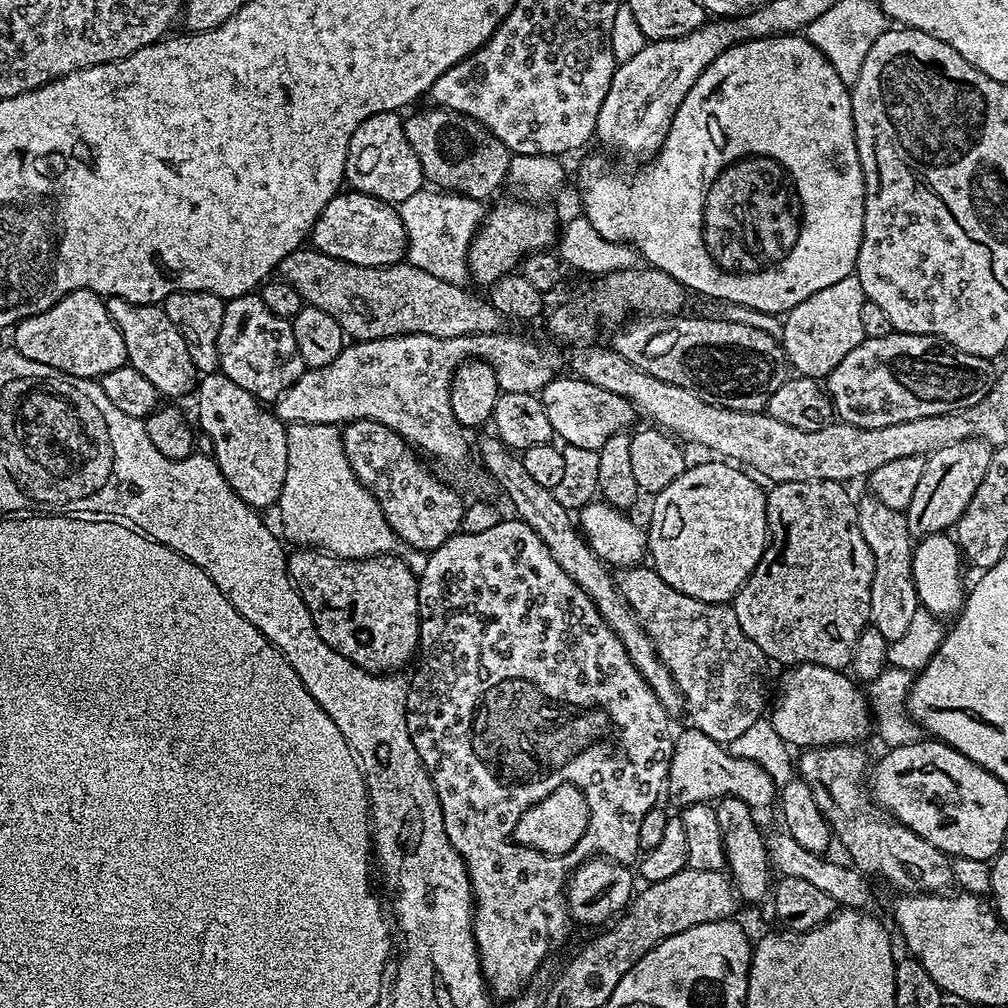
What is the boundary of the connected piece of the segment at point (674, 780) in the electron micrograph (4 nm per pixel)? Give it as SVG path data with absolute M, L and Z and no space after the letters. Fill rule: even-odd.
M693 726L686 728L681 736L679 733L675 737L674 747L672 749L672 761L670 762L670 770L668 771L668 783L666 785L667 795L672 795L677 800L677 805L706 804L719 800L721 796L736 796L742 802L746 802L749 808L759 810L759 808L766 807L771 800L773 803L777 799L777 785L773 784L772 780L766 774L766 770L762 770L762 766L733 756L725 745L707 737L699 729Z

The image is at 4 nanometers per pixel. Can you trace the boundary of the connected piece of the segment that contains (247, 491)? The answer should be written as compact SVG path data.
M217 370L201 375L195 389L196 416L201 433L212 439L212 452L226 482L251 508L272 508L282 494L287 470L287 427L275 411L268 412L250 390L230 382Z

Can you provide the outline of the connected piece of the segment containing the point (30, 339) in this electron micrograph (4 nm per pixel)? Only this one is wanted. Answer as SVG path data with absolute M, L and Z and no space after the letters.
M74 290L70 294L66 294L66 298L62 298L54 306L50 306L50 310L46 310L42 314L34 314L15 325L11 329L10 335L12 335L13 342L16 343L13 344L15 351L30 358L30 362L42 362L54 370L62 370L66 374L83 380L96 380L110 374L110 370L118 370L128 364L126 342L122 342L122 334L110 318L107 303L97 292L90 290Z

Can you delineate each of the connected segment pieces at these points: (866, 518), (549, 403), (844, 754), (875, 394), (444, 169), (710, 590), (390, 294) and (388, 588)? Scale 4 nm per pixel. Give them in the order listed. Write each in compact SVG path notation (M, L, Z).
M871 494L865 497L864 501L861 499L857 503L856 513L862 538L866 538L870 554L874 554L874 582L870 590L871 623L878 630L878 634L882 634L882 638L891 642L902 638L906 630L910 630L914 614L922 608L912 569L914 538L908 529L908 518L904 512L882 506L882 502L878 502Z
M577 376L570 378L553 377L540 392L547 417L550 419L553 433L567 445L579 446L587 450L599 451L605 444L606 438L612 437L618 432L623 432L630 425L637 410L628 399L614 394L610 390L602 390L600 386L594 386Z
M831 744L805 748L798 756L798 776L809 784L818 810L828 821L835 839L848 851L847 859L869 877L881 876L900 894L944 894L953 887L952 860L942 850L930 846L926 838L914 834L891 815L872 812L874 801L860 783L870 776L870 760L856 744Z
M893 330L886 338L865 338L862 343L826 377L826 391L832 401L835 415L843 423L863 428L894 426L894 422L910 422L914 418L930 418L934 414L957 412L974 406L986 398L992 388L993 361L987 356L966 354L935 336L906 334Z
M429 107L429 112L416 112L404 120L406 142L414 146L414 154L418 154L418 162L422 162L424 179L429 185L445 192L466 195L472 199L487 201L507 181L510 153L508 147L490 129L484 128L474 118L451 112L448 108Z
M712 458L709 464L685 467L682 475L674 478L674 482L666 486L666 490L655 493L652 521L646 524L647 555L651 567L663 581L682 594L706 603L728 604L735 597L750 573L758 566L768 544L768 497L765 489L760 489L751 478L753 479L743 467Z
M301 246L297 252L282 258L278 276L279 279L290 282L294 290L298 290L307 307L326 310L326 314L330 314L330 318L334 318L334 322L342 326L345 337L356 342L381 340L391 336L477 336L487 332L499 332L502 328L502 318L487 299L482 300L472 292L463 292L466 290L461 285L434 278L434 275L407 262L392 264L388 268L359 268L356 264L335 260L325 252L317 252L311 246Z
M297 547L289 551L286 559L288 574L295 588L300 592L302 602L310 610L310 618L314 618L314 626L330 646L330 650L338 650L342 658L357 664L362 670L377 674L392 674L417 655L420 642L420 611L418 610L417 573L396 554L366 557L364 559L341 559L338 556L325 554L320 550L309 550Z

